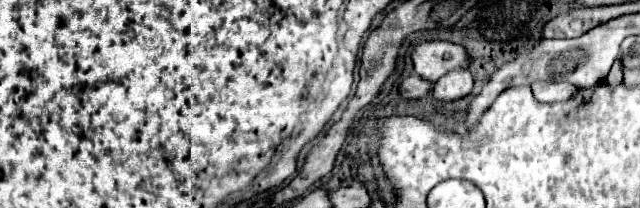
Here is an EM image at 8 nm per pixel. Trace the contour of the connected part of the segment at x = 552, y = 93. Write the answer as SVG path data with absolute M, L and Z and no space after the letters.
M534 83L532 93L542 103L568 101L574 95L574 85L570 83Z

